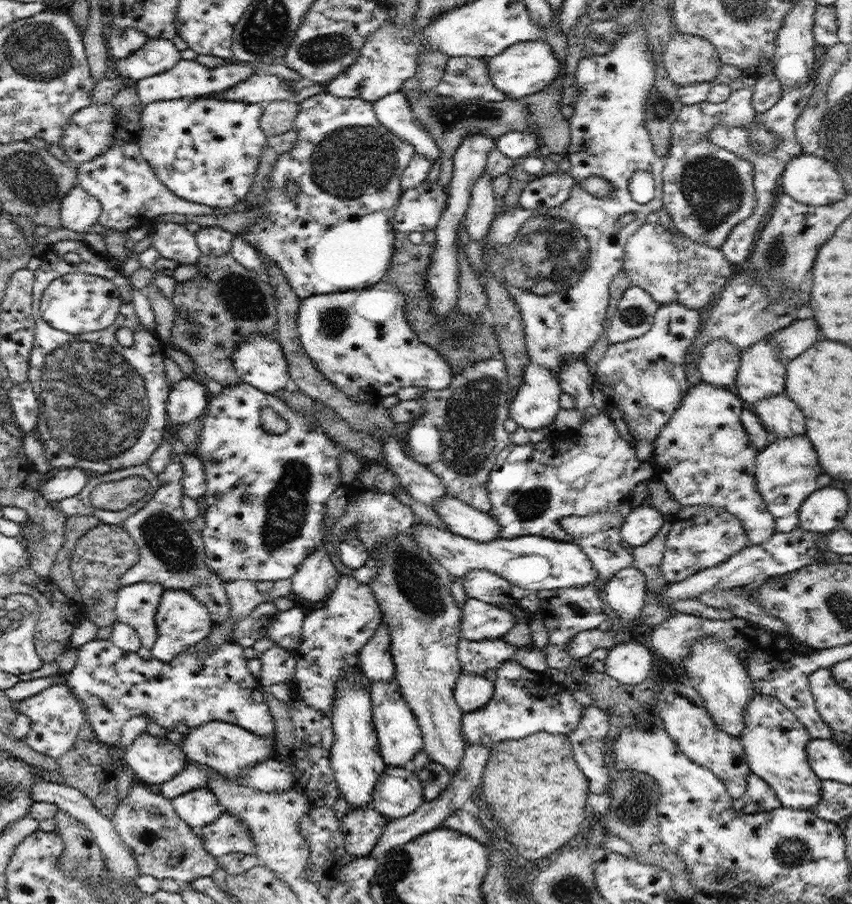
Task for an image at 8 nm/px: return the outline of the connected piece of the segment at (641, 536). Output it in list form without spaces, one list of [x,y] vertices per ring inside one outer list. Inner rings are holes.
[[[640,505],[628,514],[622,523],[621,536],[633,547],[648,544],[664,524],[663,514],[656,508]]]

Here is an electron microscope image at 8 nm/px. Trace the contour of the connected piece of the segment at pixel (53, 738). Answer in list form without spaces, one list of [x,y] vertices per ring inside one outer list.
[[[63,680],[52,684],[46,690],[30,696],[30,698],[14,703],[13,707],[18,713],[28,716],[32,722],[30,732],[24,738],[25,743],[32,750],[54,759],[66,754],[74,746],[78,733],[82,730],[82,725],[87,721],[82,703]]]

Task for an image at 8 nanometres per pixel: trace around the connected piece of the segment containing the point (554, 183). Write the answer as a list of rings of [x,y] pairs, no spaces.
[[[548,173],[530,181],[520,193],[519,206],[526,209],[558,207],[570,198],[575,180],[568,173]]]

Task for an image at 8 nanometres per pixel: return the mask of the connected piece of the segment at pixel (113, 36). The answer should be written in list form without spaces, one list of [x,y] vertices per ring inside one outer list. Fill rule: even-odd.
[[[105,27],[105,40],[111,59],[126,59],[149,40],[149,36],[138,28]]]

